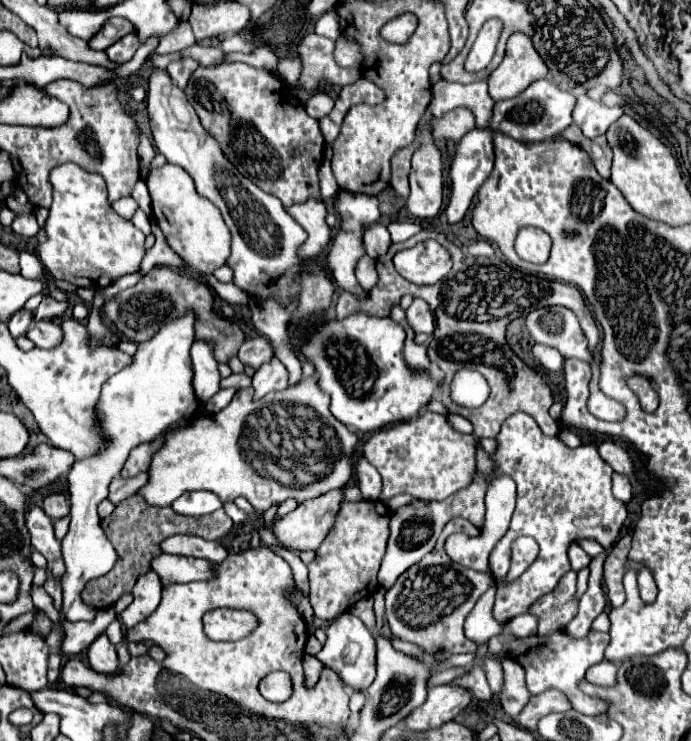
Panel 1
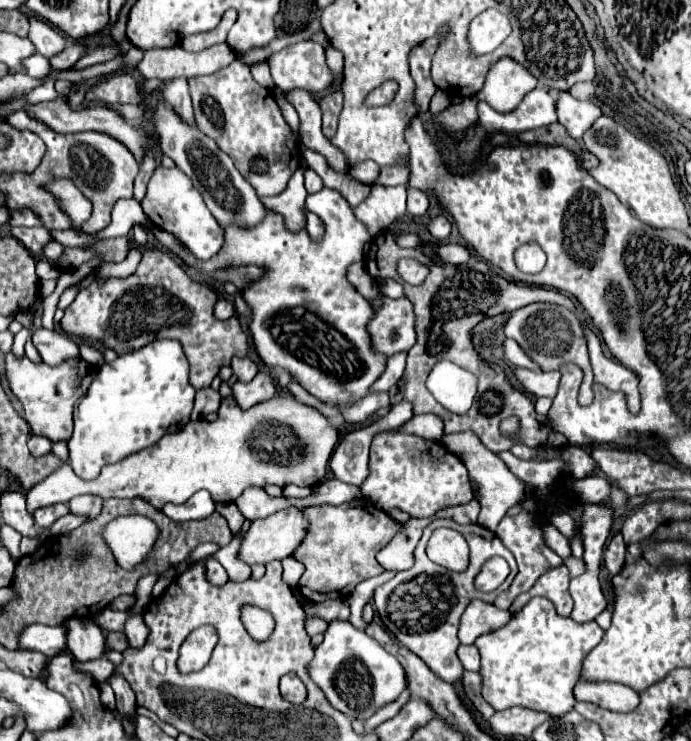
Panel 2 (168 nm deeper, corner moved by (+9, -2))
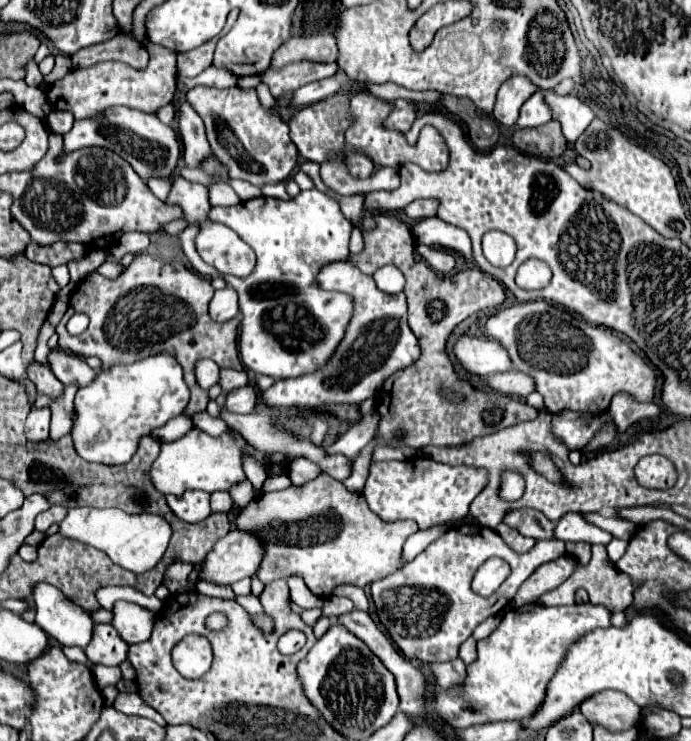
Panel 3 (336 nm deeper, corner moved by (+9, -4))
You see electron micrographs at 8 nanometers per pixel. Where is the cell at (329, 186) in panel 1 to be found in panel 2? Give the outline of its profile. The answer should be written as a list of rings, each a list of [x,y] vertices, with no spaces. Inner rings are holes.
[[[311,168],[305,170],[305,188],[307,188],[309,194],[319,192],[323,188],[323,182],[319,180],[319,174],[317,172],[311,172]]]

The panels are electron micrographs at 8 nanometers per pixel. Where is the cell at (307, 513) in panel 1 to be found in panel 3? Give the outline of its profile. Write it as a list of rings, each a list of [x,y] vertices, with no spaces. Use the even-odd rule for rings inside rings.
[[[233,528],[227,536],[219,538],[199,568],[199,580],[231,586],[241,578],[257,572],[263,558],[261,540],[253,534]]]

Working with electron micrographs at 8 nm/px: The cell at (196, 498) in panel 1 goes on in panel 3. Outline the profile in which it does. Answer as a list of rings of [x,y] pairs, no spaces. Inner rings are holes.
[[[189,490],[179,498],[173,498],[173,494],[169,494],[167,504],[185,522],[201,522],[211,514],[209,494],[201,490]]]

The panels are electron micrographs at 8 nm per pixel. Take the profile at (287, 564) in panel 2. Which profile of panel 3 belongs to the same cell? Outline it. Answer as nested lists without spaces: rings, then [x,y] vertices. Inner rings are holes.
[[[299,576],[289,578],[287,584],[289,584],[289,590],[291,590],[291,600],[293,600],[297,606],[307,608],[307,610],[311,610],[311,608],[321,608],[321,606],[323,606],[323,598],[317,598],[315,594],[311,594],[311,592],[307,590],[305,582],[303,582]]]

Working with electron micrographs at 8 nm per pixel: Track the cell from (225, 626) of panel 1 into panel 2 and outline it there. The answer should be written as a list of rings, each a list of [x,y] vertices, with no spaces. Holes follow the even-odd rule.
[[[201,626],[195,632],[191,632],[179,650],[179,662],[177,662],[179,670],[181,672],[201,670],[209,662],[215,644],[217,644],[215,628]]]

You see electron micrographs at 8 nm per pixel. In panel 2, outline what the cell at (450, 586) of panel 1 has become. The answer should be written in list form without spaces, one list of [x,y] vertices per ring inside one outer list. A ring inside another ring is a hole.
[[[441,518],[441,520],[433,520],[417,548],[415,548],[415,564],[413,568],[409,570],[403,570],[403,572],[397,572],[395,578],[391,578],[389,582],[381,584],[377,590],[375,590],[375,596],[373,596],[373,604],[375,604],[375,610],[379,612],[383,624],[387,626],[387,630],[405,646],[409,648],[413,654],[417,654],[429,668],[431,672],[435,672],[441,680],[449,682],[449,684],[455,684],[463,678],[463,664],[457,656],[457,648],[459,648],[459,638],[457,638],[457,628],[459,628],[459,618],[463,614],[463,610],[467,608],[467,604],[473,600],[473,598],[481,598],[485,602],[493,602],[503,590],[509,588],[511,580],[515,578],[517,574],[517,564],[515,564],[515,558],[513,554],[501,544],[501,540],[487,528],[479,526],[479,524],[469,524],[469,526],[463,526],[463,524],[455,524],[455,520],[449,520],[449,518]],[[439,526],[447,526],[447,528],[457,528],[463,538],[467,540],[469,548],[471,548],[471,562],[469,562],[469,568],[465,572],[451,572],[439,564],[433,564],[427,554],[425,554],[425,544],[431,536],[431,532]],[[493,556],[501,556],[509,562],[509,568],[511,568],[511,574],[507,576],[507,580],[493,592],[481,592],[475,588],[475,576],[481,572],[483,564],[493,558]]]

